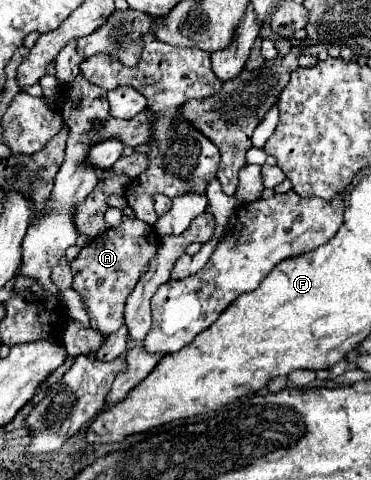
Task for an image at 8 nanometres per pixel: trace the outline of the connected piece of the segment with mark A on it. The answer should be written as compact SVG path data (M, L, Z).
M127 216L123 218L121 226L103 232L103 236L97 236L89 246L81 248L79 256L71 262L73 290L81 296L83 304L85 304L85 310L87 310L89 320L91 320L91 328L101 330L99 334L103 334L103 336L109 336L123 324L125 300L133 292L133 288L139 282L139 278L143 276L143 272L147 272L147 264L155 256L155 252L157 252L155 230L149 224L143 224L139 218L127 218Z

